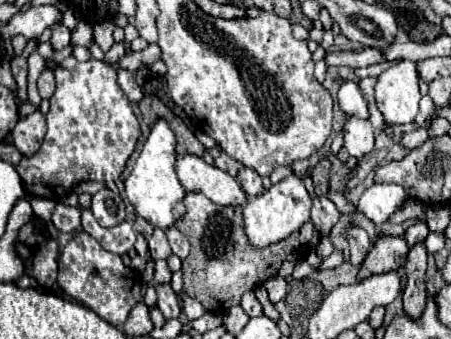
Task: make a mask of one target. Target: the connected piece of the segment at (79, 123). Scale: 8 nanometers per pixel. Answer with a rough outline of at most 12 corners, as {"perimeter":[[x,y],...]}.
{"perimeter":[[68,56],[54,74],[28,196],[118,180],[140,124],[116,68]]}

